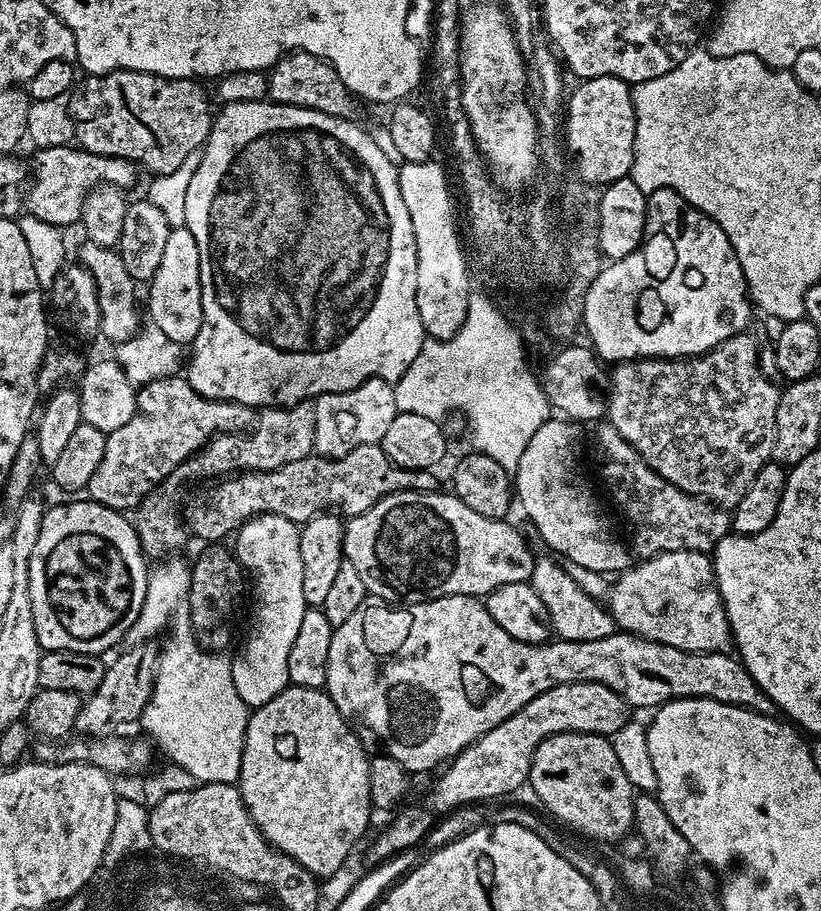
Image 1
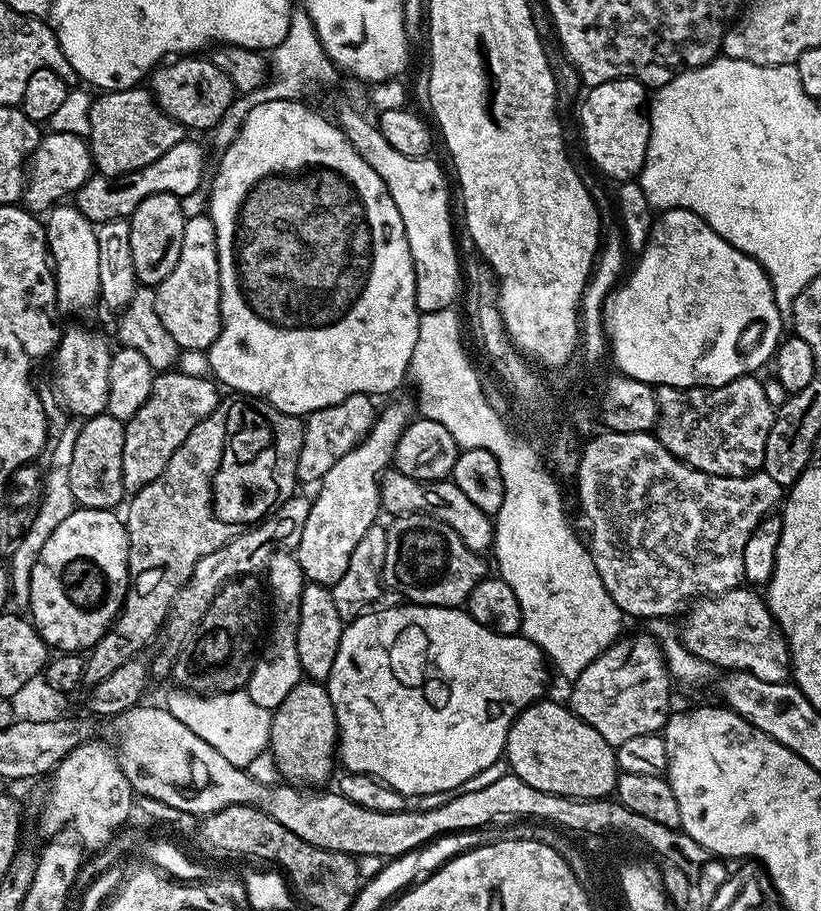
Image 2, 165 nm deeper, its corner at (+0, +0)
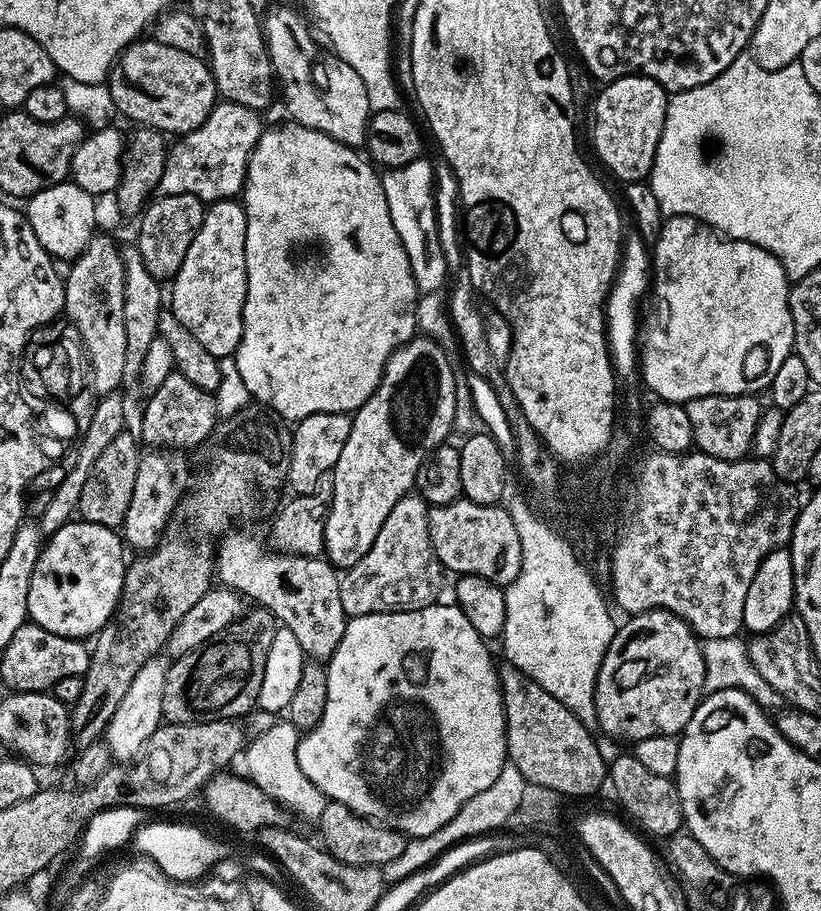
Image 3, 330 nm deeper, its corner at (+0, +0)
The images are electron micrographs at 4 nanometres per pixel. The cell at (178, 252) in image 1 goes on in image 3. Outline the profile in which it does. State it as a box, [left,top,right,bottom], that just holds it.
[170,199,246,358]

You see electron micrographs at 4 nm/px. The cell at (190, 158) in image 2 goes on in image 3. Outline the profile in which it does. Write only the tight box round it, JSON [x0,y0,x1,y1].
[159,102,262,202]

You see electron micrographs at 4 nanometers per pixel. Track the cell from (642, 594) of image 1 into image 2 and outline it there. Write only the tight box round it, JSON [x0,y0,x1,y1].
[682,586,790,682]

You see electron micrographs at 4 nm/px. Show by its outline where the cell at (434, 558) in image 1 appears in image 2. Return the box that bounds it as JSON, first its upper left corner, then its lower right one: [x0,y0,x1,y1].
[384,514,489,608]

